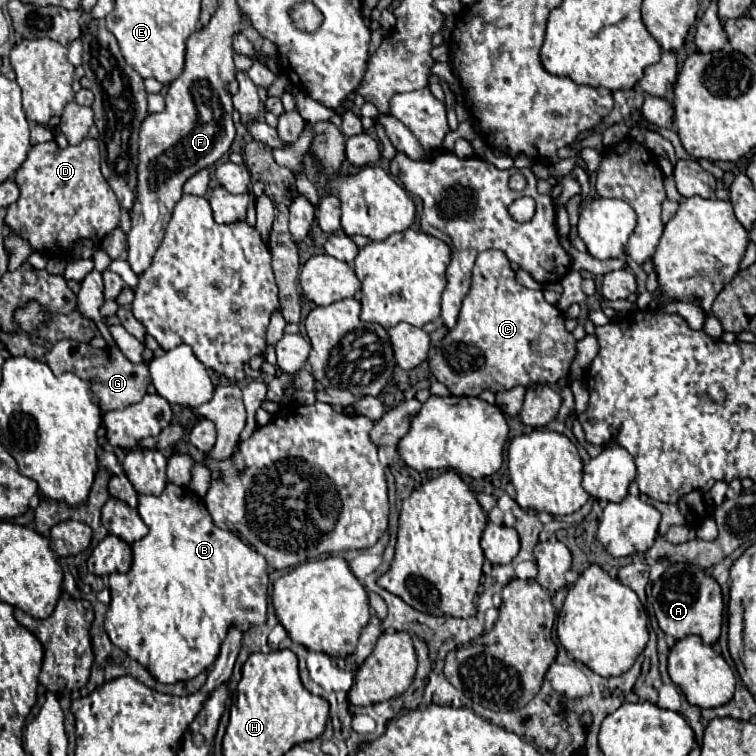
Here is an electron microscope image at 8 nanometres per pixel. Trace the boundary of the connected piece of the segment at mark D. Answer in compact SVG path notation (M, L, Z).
M83 139L79 145L69 145L67 149L59 149L55 141L39 143L31 147L25 163L15 175L15 183L21 189L17 203L9 205L5 223L9 229L19 231L35 251L43 255L51 255L51 251L61 245L61 253L69 253L77 239L91 239L101 243L101 239L119 227L119 201L111 191L109 183L103 179L99 169L99 147L95 139Z

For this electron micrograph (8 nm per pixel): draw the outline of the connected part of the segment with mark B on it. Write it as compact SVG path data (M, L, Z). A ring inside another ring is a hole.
M167 483L165 491L159 495L159 497L151 497L151 495L139 495L139 507L137 507L141 519L147 523L149 527L149 533L135 541L131 545L133 549L133 565L131 569L123 575L123 577L109 577L109 591L111 591L111 603L109 603L109 609L107 609L107 615L105 615L105 631L109 635L109 639L119 647L123 649L129 657L133 657L135 661L139 661L143 667L147 667L147 671L159 679L161 683L179 683L179 681L189 681L193 677L197 677L201 671L209 669L213 665L213 661L217 659L219 655L219 647L227 635L227 629L231 625L237 625L241 627L243 631L247 631L251 625L259 625L259 623L265 623L267 619L267 607L268 607L268 585L269 577L267 577L267 561L263 555L259 555L253 547L249 547L247 543L243 543L243 539L233 533L233 531L223 531L219 527L215 527L203 499L193 493L189 487L179 487L179 485L173 485L173 483Z

